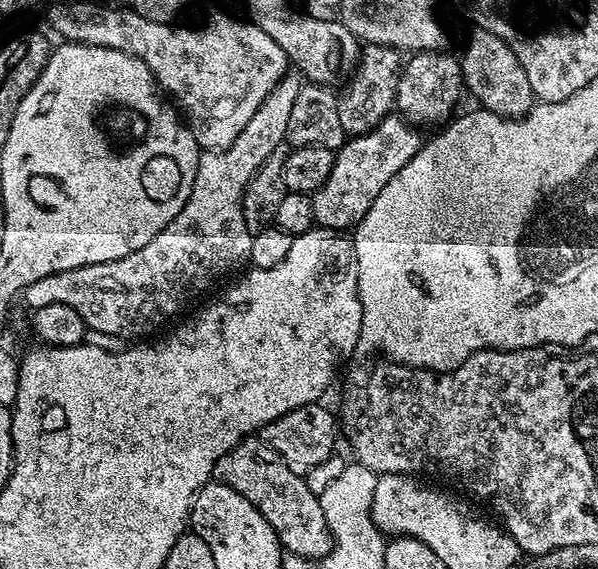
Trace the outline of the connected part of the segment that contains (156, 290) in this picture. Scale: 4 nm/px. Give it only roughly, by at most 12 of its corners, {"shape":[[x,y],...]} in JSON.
{"shape":[[284,75],[177,218],[113,262],[37,278],[90,331],[154,337],[251,254],[243,195],[287,139]]}

